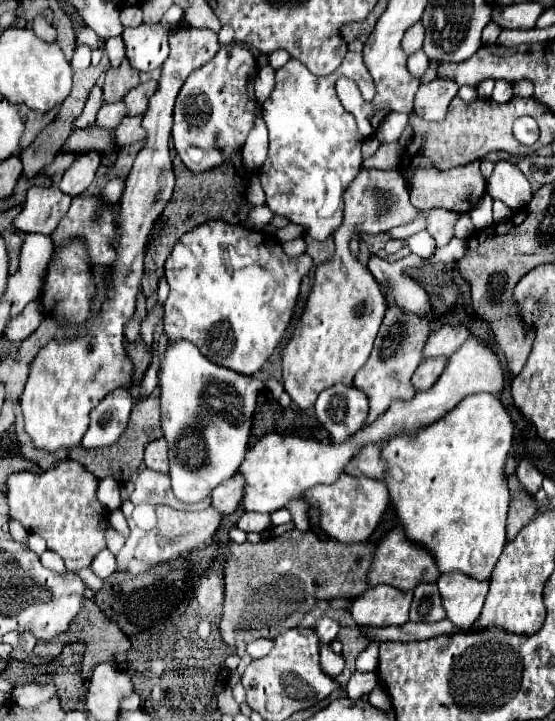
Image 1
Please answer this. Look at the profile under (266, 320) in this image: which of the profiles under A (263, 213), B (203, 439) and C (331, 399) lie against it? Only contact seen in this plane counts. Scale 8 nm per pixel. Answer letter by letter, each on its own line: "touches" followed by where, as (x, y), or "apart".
A: touches (251, 228)
B: touches (209, 359)
C: apart

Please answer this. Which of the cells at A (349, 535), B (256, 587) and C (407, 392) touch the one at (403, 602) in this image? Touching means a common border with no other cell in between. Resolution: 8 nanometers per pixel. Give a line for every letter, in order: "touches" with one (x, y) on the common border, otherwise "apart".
A: apart
B: touches (360, 594)
C: apart

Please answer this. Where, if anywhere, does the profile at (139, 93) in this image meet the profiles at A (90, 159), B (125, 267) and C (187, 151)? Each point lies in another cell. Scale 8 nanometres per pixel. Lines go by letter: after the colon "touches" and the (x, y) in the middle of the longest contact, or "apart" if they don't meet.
A: apart
B: touches (151, 96)
C: apart

